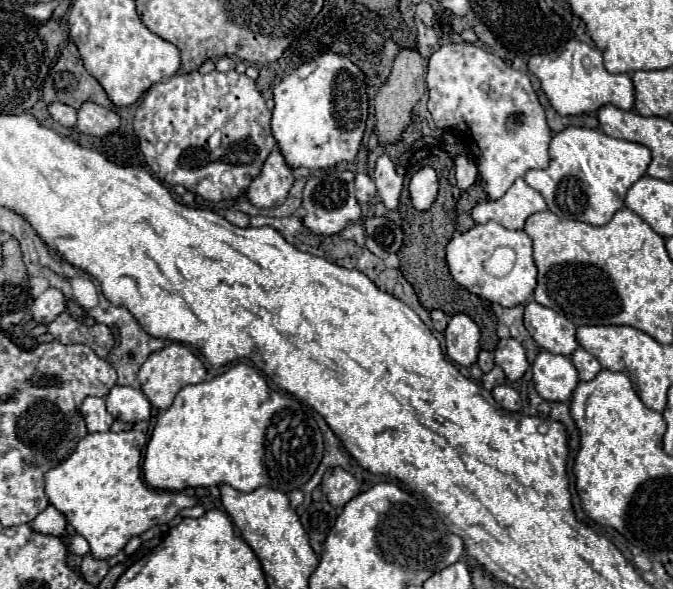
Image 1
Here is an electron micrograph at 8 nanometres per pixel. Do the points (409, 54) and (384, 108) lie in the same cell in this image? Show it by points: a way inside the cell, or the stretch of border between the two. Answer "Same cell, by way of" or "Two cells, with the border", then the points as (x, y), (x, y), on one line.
Same cell, by way of (406, 84)

